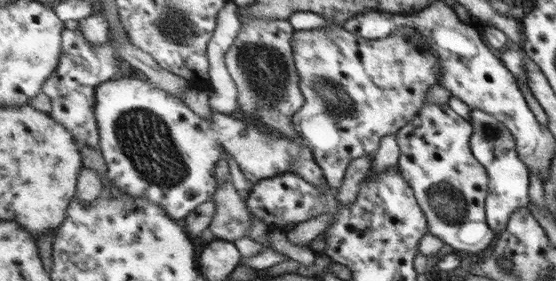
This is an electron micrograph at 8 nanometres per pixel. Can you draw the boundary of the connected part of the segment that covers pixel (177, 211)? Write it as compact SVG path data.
M127 72L122 77L106 81L96 88L95 114L99 127L100 150L107 165L111 186L114 190L121 190L160 205L171 218L181 220L196 205L212 199L216 189L214 165L218 163L218 159L226 158L227 152L232 154L252 184L286 170L294 170L306 181L314 181L314 187L325 185L325 176L313 157L313 150L304 144L274 133L266 133L260 123L246 122L234 114L211 110L210 119L204 121L180 98L156 89L134 72Z

